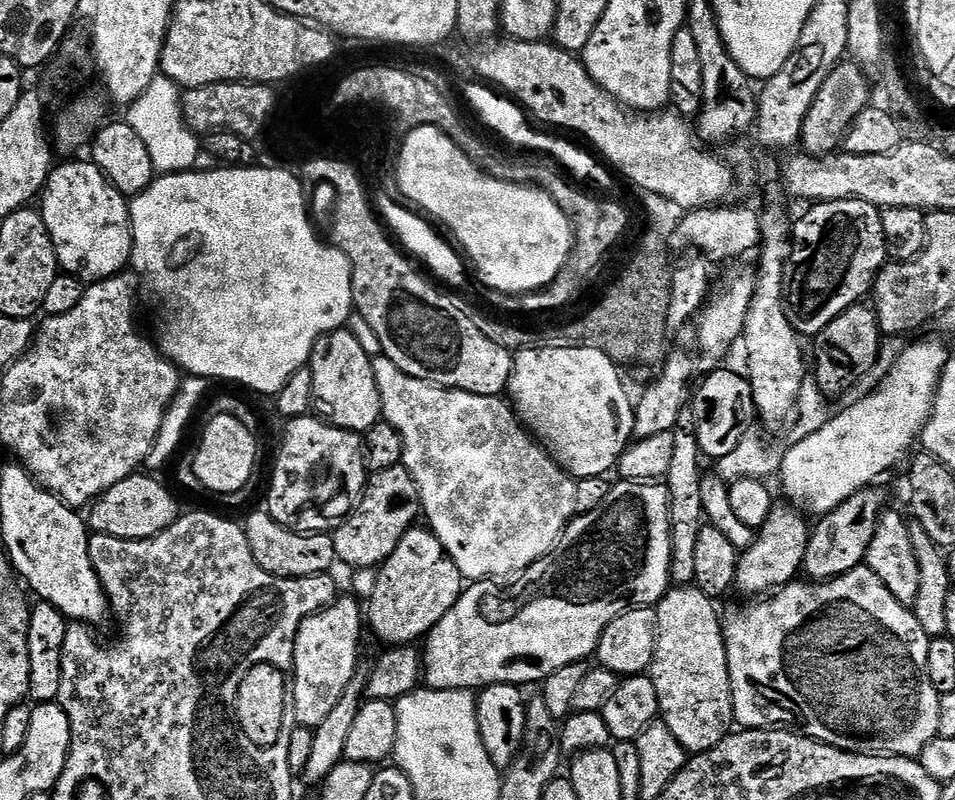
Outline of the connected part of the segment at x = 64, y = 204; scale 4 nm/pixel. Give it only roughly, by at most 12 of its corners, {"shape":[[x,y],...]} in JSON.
{"shape":[[96,164],[53,167],[38,211],[81,282],[130,264],[129,201]]}

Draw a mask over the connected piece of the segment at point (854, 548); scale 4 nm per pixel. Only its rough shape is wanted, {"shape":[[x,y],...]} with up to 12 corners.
{"shape":[[869,486],[815,521],[809,581],[865,563],[880,496]]}

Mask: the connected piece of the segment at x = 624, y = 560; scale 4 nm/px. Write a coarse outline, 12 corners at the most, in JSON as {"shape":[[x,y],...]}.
{"shape":[[616,482],[422,644],[434,690],[539,685],[670,587],[660,482]]}

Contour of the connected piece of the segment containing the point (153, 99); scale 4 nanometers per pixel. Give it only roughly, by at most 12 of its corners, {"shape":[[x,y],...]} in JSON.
{"shape":[[157,75],[126,123],[157,173],[197,167],[202,140],[182,92]]}

